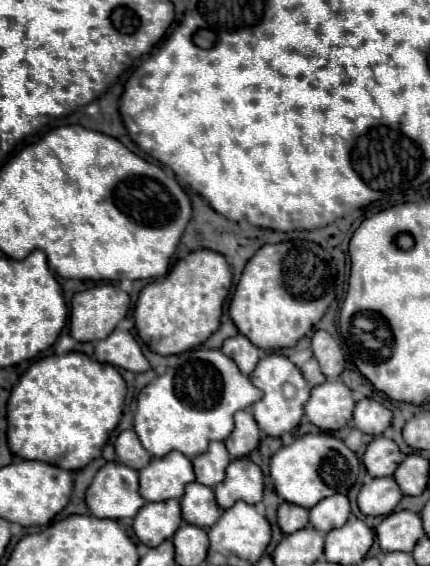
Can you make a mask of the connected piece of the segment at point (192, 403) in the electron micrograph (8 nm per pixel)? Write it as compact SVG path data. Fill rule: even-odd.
M193 349L173 357L171 363L175 365L167 367L163 375L141 389L137 397L135 433L153 457L181 451L193 459L207 451L209 441L225 441L233 429L233 415L239 409L251 407L263 393L219 349Z

